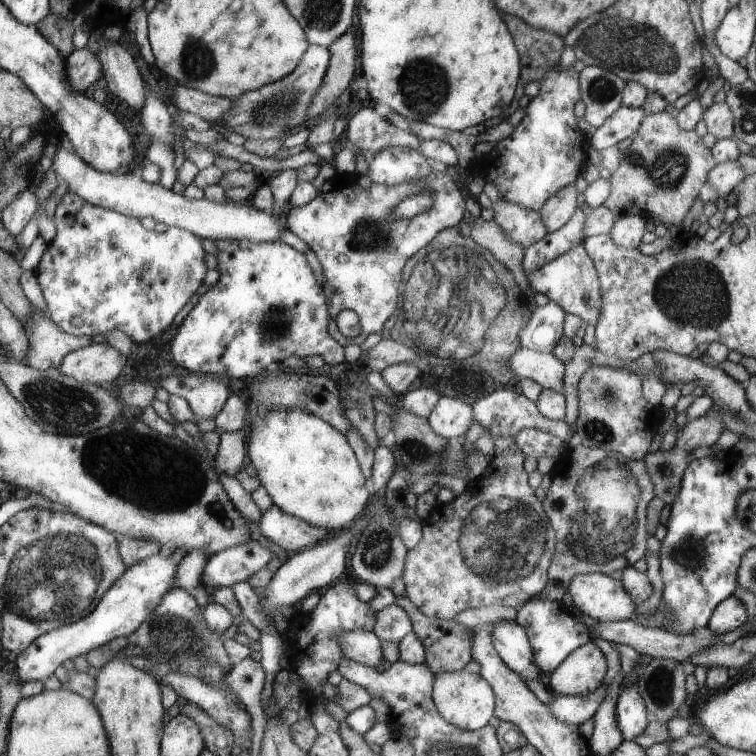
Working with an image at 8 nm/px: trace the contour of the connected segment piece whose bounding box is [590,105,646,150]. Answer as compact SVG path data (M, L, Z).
M620 106L604 124L592 130L591 147L604 150L604 148L613 147L625 138L630 138L640 128L645 116L642 107Z

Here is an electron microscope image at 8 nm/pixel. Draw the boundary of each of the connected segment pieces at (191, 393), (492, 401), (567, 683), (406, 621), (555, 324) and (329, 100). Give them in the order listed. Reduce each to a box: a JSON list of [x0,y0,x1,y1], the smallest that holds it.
[[159,374,236,424],[474,387,576,444],[545,640,609,696],[372,605,413,643],[520,302,565,352],[306,33,358,119]]

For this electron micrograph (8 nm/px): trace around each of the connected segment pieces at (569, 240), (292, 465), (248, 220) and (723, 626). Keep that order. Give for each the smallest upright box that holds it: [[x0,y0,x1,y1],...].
[[522,207,586,272],[248,408,372,534],[51,148,284,242],[708,595,747,634]]

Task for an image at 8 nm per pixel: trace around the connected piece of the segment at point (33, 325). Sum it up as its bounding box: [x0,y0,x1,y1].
[24,311,92,370]

